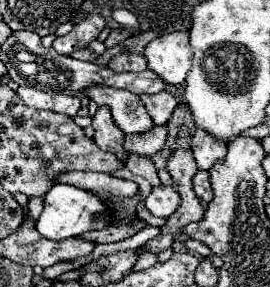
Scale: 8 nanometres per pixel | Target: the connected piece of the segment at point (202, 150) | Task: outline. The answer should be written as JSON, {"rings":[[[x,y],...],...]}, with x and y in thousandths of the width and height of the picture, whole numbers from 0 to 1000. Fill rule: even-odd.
{"rings":[[[722,453],[722,474],[707,488],[707,523],[737,592],[781,592],[841,537],[833,502],[804,502],[796,488],[774,488],[774,467],[744,453]]]}

